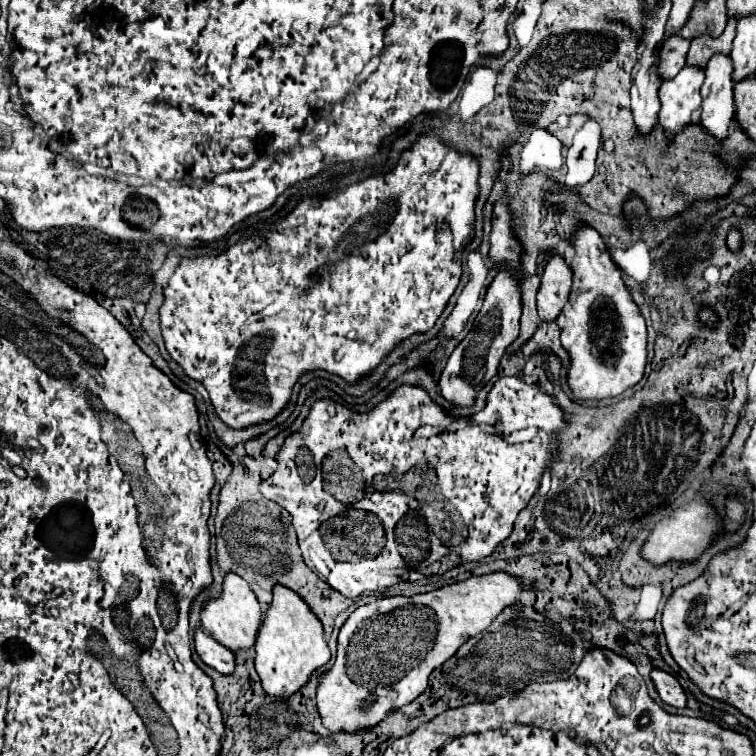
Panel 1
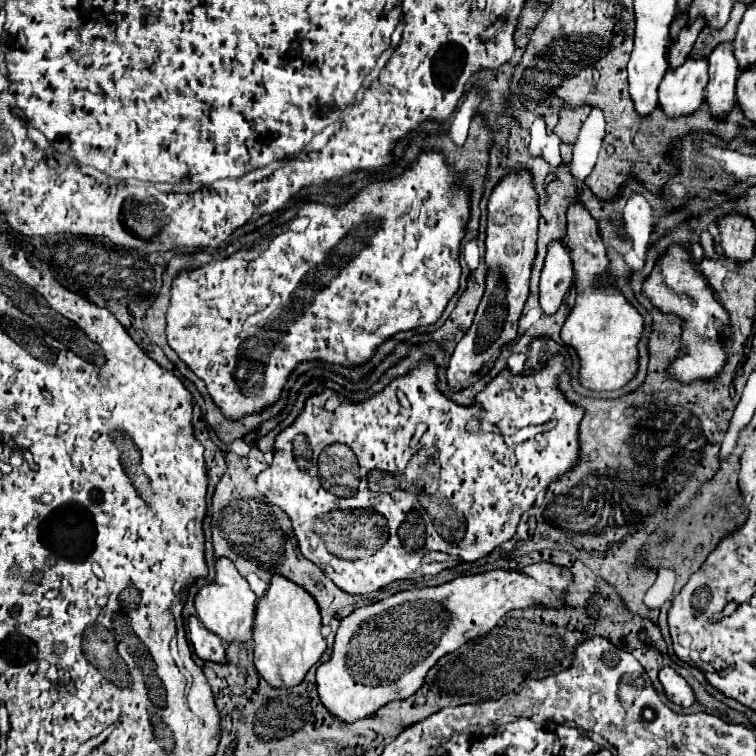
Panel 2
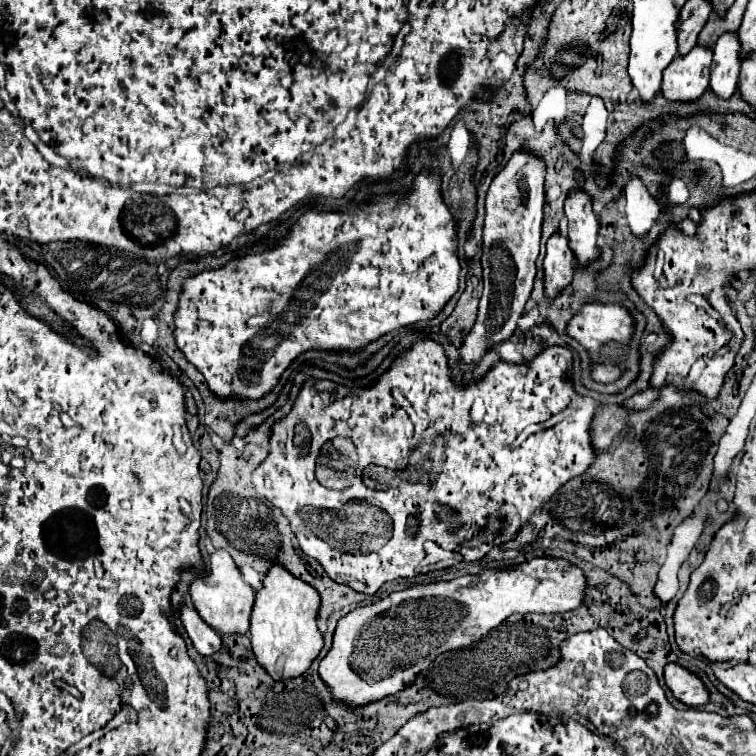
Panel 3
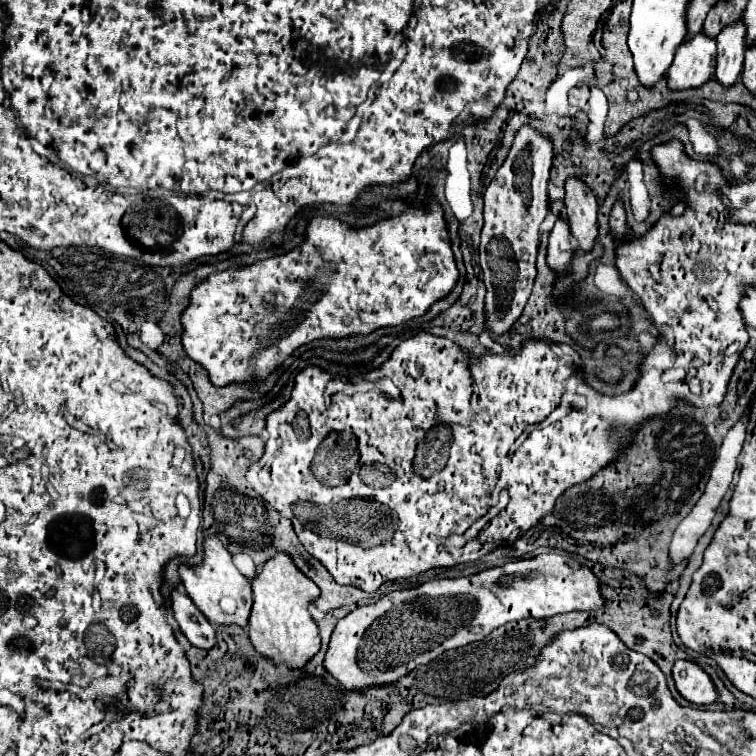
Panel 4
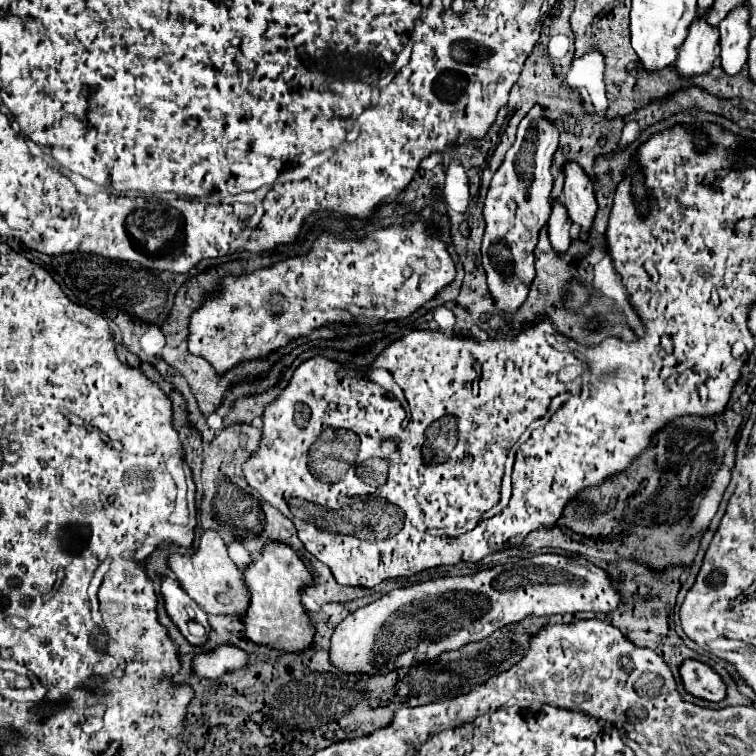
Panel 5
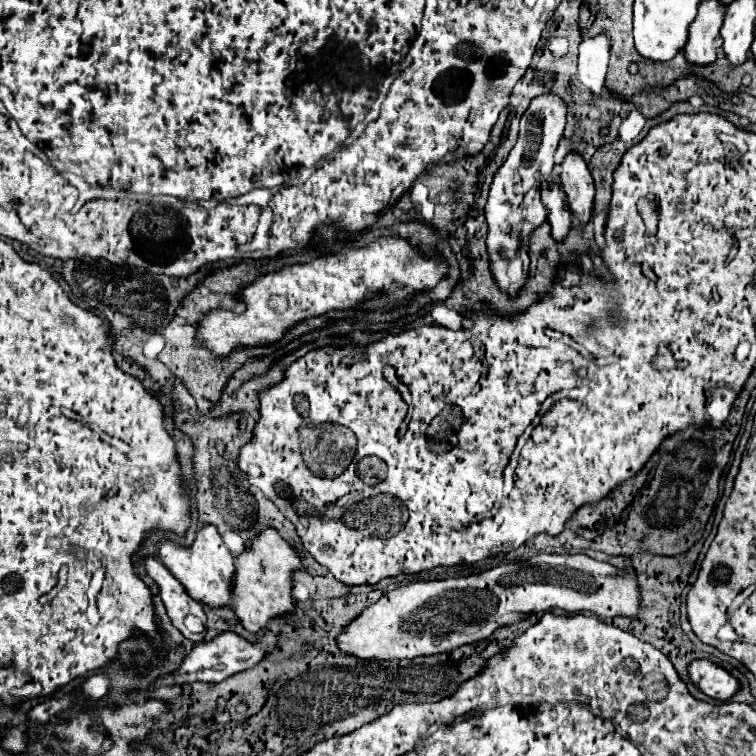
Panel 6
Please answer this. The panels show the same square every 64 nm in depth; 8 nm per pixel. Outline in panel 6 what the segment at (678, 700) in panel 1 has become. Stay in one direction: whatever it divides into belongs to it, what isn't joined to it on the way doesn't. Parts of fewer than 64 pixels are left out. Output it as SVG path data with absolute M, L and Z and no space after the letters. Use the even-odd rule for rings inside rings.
M692 660L688 664L688 678L698 690L716 700L730 700L740 688L734 676L710 660Z

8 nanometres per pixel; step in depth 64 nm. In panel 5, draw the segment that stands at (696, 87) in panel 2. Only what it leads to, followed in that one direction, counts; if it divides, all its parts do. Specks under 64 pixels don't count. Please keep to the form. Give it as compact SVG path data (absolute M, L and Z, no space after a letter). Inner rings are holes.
M700 18L700 22L692 22L688 38L678 50L678 58L674 62L676 74L682 78L706 74L714 68L718 54L718 30L712 30L712 26L708 26L704 18Z

